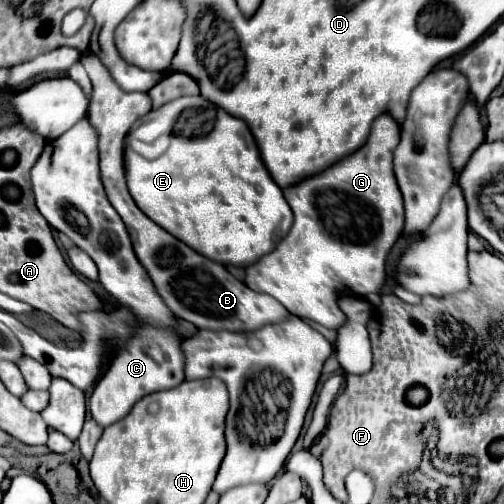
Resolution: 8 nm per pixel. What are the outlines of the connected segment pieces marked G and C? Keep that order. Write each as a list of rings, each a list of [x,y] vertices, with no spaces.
[[[381,114],[373,120],[371,134],[365,146],[335,162],[331,168],[283,188],[283,194],[295,214],[293,228],[273,252],[247,268],[245,284],[255,292],[273,296],[293,316],[339,330],[347,322],[347,316],[339,308],[339,298],[343,294],[367,296],[369,292],[379,292],[385,282],[387,254],[403,234],[405,204],[393,174],[393,150],[397,144],[399,124],[389,114]]]
[[[87,112],[73,128],[69,128],[65,134],[61,134],[59,138],[45,144],[43,154],[39,156],[35,168],[31,170],[31,180],[33,180],[35,202],[37,202],[37,208],[43,214],[43,218],[55,230],[67,234],[81,250],[85,250],[93,258],[93,262],[99,268],[99,282],[105,286],[105,290],[111,296],[115,296],[123,306],[131,308],[145,326],[145,330],[137,338],[131,338],[127,342],[127,346],[123,348],[123,352],[119,352],[115,356],[115,360],[111,362],[105,376],[99,380],[99,384],[95,386],[91,398],[89,398],[91,416],[95,418],[95,422],[101,428],[107,428],[115,420],[121,420],[123,416],[127,416],[127,412],[135,406],[137,400],[141,400],[143,396],[147,396],[151,392],[175,388],[177,384],[181,384],[185,380],[185,376],[183,376],[183,354],[179,348],[181,340],[171,330],[171,326],[175,324],[175,316],[163,304],[163,300],[159,300],[159,294],[155,292],[155,288],[151,284],[151,278],[147,276],[145,268],[139,264],[139,260],[133,252],[133,246],[131,246],[131,240],[129,240],[129,234],[127,234],[127,228],[125,228],[121,216],[117,214],[115,208],[111,208],[111,202],[107,200],[107,194],[105,194],[105,188],[101,182],[101,174],[99,174],[99,134],[95,134],[95,132],[97,130],[91,126]]]

